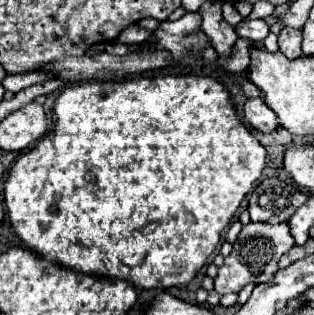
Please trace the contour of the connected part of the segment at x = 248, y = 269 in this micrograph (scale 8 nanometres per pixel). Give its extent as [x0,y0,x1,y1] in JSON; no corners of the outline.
[214,223,294,295]

